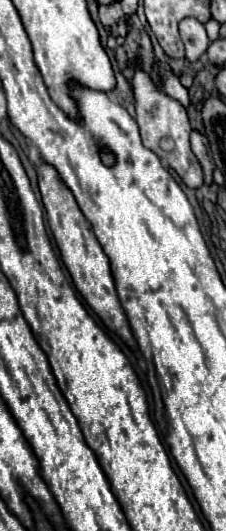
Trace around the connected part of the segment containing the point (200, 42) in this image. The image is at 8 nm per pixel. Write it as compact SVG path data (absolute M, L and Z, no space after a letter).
M185 18L185 20L181 20L179 32L181 32L181 40L185 44L185 60L187 62L199 60L209 46L205 26L201 22L197 22L195 18Z

